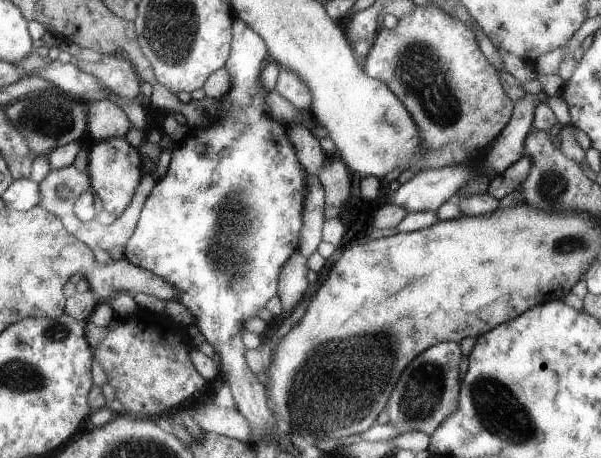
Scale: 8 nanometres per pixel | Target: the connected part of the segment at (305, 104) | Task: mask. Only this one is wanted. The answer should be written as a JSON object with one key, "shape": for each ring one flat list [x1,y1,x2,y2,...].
{"shape":[[289,68,280,69,275,91,297,109,310,108,313,104,309,84,296,71]]}

